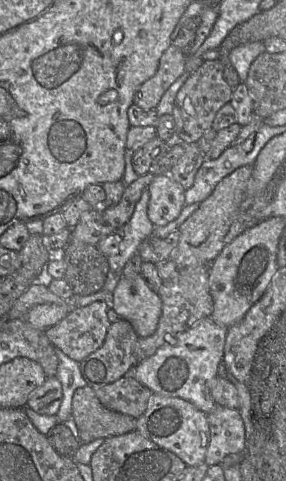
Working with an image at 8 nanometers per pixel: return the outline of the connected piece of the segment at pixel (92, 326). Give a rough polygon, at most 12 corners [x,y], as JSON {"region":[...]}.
{"region":[[104,301],[77,307],[45,334],[80,362],[111,324]]}

